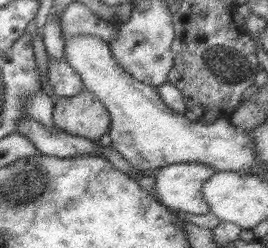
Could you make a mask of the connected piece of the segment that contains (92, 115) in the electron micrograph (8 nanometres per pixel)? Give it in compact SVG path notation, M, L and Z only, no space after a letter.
M83 88L75 96L56 97L53 101L52 121L59 130L91 141L108 131L108 112L88 90Z

